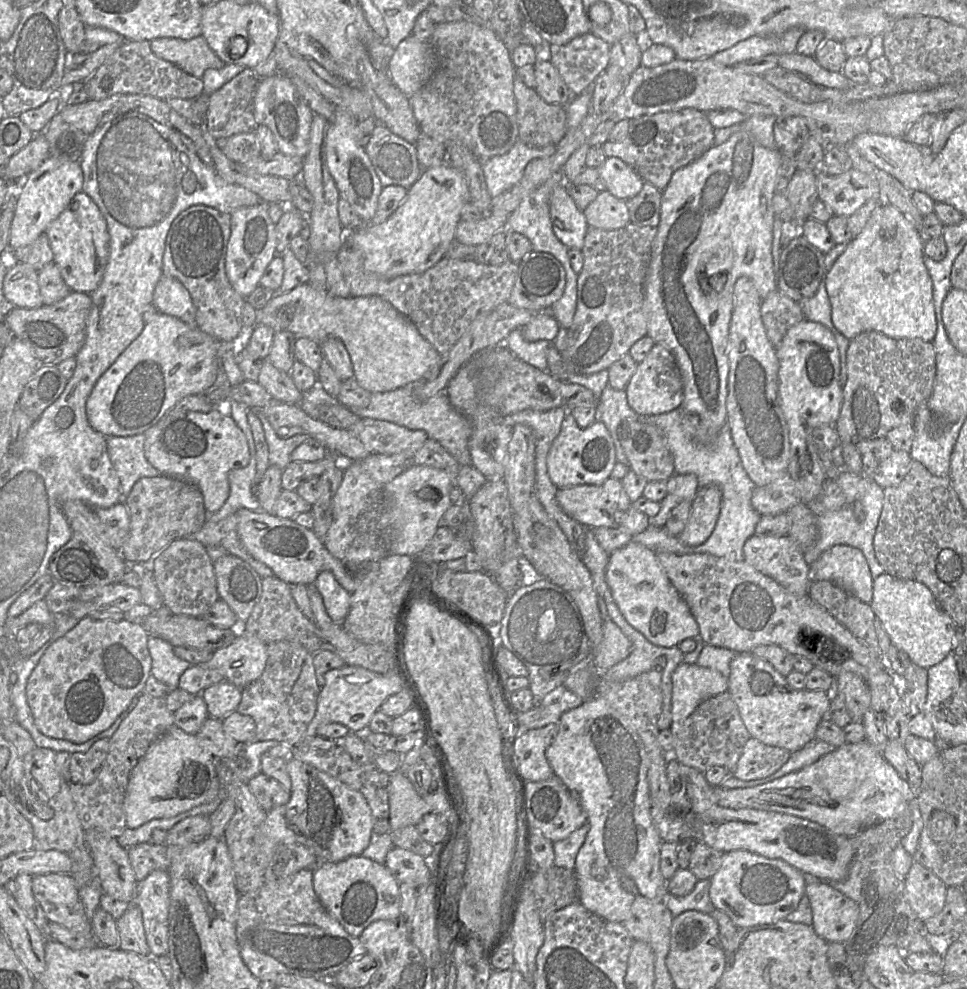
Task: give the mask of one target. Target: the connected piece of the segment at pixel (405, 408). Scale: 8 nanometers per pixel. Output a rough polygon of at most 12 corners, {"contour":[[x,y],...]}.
{"contour":[[414,382],[372,393],[360,418],[422,430],[471,465],[470,421],[445,391],[415,400]]}

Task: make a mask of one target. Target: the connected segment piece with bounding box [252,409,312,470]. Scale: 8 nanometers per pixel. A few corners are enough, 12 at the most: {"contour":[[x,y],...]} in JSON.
{"contour":[[252,409],[262,422],[269,463],[284,470],[292,452],[310,438],[278,436],[266,416]]}

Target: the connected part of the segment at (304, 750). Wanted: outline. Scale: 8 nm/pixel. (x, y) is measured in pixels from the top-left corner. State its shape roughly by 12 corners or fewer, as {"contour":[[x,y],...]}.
{"contour":[[343,746],[291,748],[309,764],[360,792],[372,832],[389,825],[389,774],[355,762]]}

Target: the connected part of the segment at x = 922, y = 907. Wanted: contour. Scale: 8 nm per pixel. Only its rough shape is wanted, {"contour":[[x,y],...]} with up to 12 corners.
{"contour":[[914,861],[905,897],[922,921],[941,912],[947,886]]}

